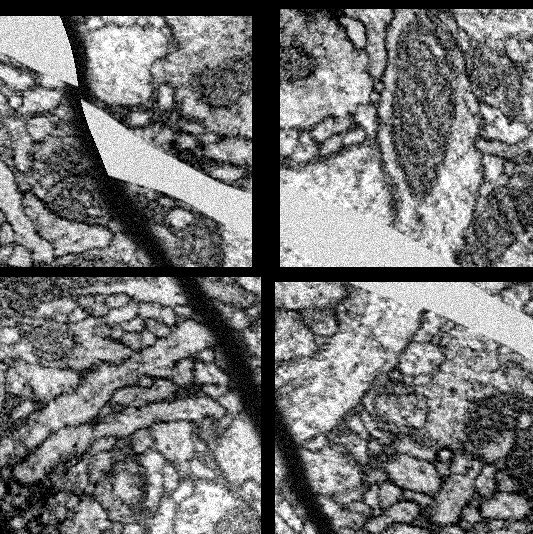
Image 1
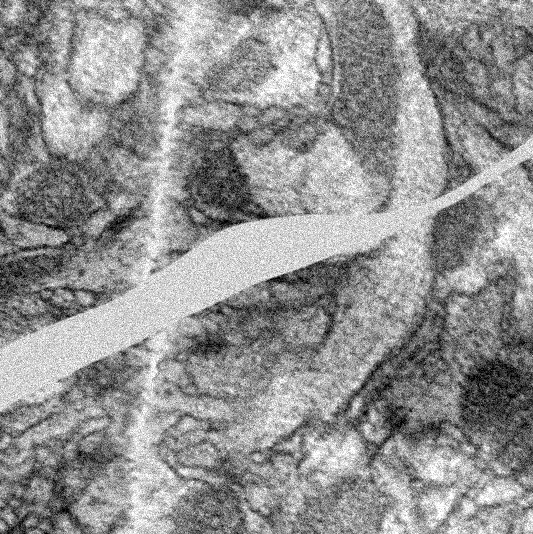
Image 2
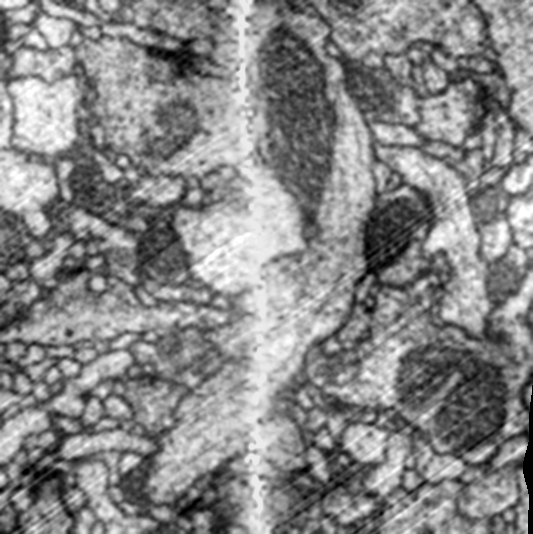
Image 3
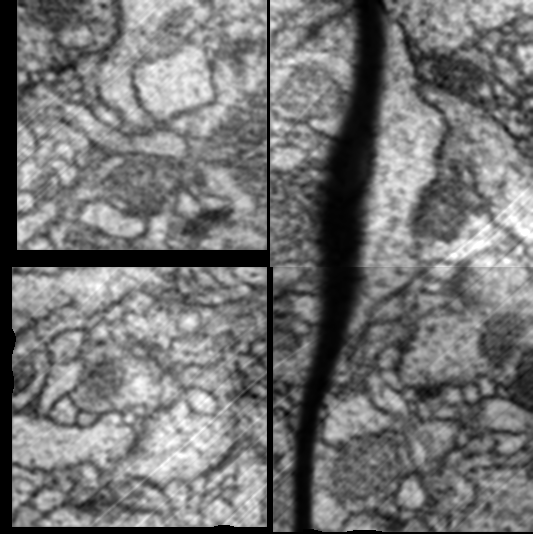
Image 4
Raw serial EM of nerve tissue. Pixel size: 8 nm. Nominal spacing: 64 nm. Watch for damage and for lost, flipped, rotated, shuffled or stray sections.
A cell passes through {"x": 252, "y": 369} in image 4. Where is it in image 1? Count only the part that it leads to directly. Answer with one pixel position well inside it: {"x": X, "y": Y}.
{"x": 206, "y": 374}

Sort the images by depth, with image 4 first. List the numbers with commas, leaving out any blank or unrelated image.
4, 2, 3, 1

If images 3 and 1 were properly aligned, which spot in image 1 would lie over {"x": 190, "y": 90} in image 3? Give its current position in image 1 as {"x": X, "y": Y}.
{"x": 316, "y": 38}

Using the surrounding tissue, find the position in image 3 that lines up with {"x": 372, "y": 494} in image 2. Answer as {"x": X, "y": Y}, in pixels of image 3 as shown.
{"x": 311, "y": 480}

